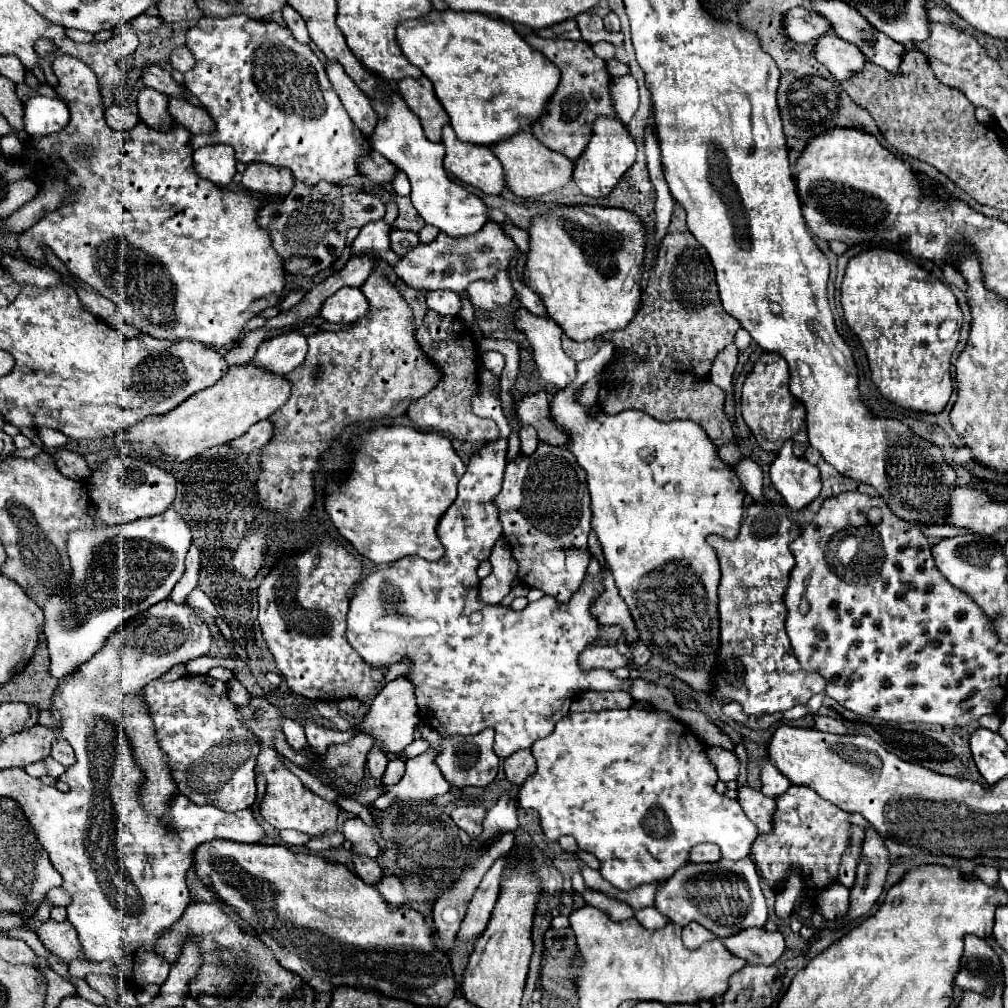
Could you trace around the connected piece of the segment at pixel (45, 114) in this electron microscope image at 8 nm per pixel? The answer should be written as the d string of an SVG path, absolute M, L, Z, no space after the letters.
M31 97L25 103L25 131L29 135L51 135L69 123L65 101L51 97Z

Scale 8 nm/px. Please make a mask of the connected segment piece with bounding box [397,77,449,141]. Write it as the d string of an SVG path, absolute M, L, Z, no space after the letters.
M405 77L403 81L397 83L397 89L403 101L407 103L407 107L419 117L425 135L433 141L439 141L441 127L449 121L445 109L439 105L439 99L433 93L431 81L427 77L419 77L419 79Z

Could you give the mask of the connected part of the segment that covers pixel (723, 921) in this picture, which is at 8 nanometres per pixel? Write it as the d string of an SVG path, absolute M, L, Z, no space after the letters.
M751 857L739 861L719 859L717 863L701 865L687 863L657 887L655 909L671 923L677 923L681 927L697 921L721 939L735 935L747 927L763 927L767 921L767 903Z

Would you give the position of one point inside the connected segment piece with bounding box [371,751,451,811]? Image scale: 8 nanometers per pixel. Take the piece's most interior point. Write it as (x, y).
(422, 780)

